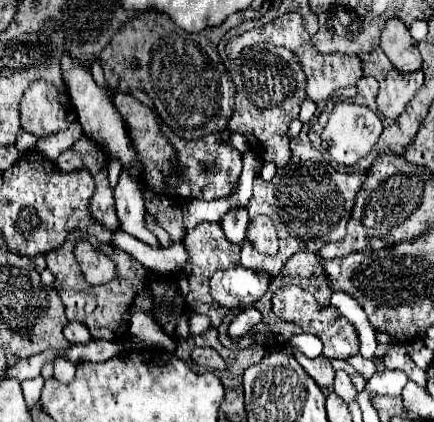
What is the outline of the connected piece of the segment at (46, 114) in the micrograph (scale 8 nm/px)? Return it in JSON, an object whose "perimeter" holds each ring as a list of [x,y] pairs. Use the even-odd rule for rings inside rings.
{"perimeter":[[[44,80],[32,82],[20,102],[20,124],[38,138],[66,130],[76,120],[74,110],[68,110],[68,106],[70,100],[66,94],[58,94],[54,84]]]}

